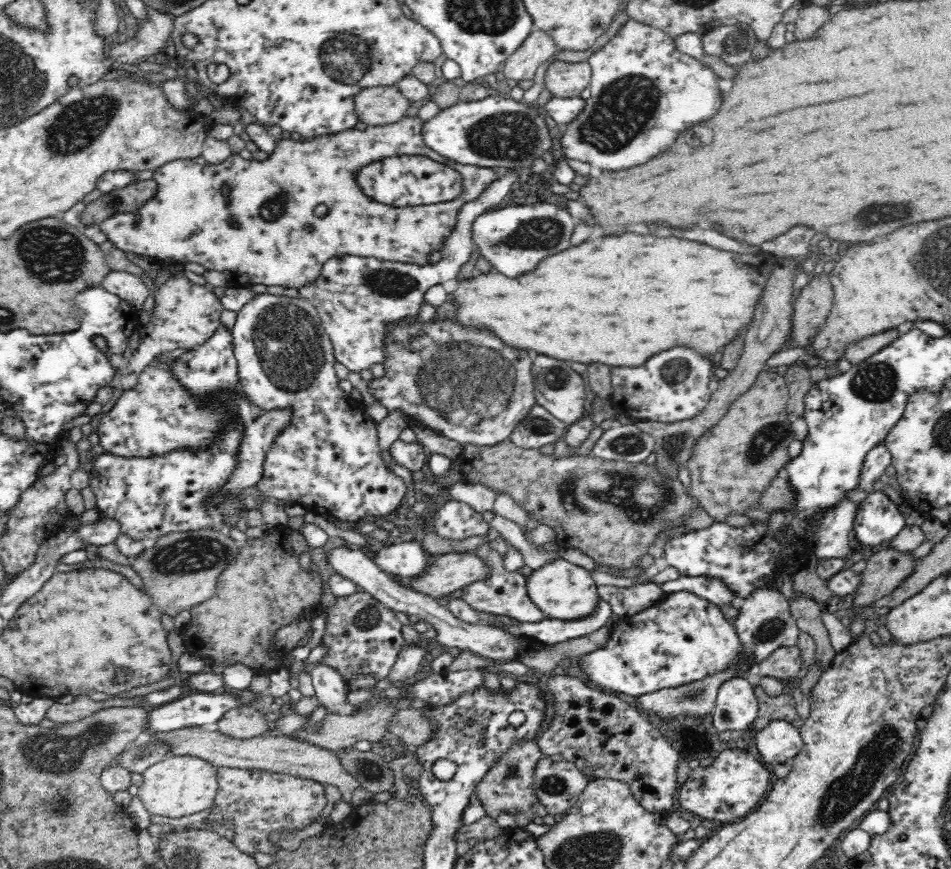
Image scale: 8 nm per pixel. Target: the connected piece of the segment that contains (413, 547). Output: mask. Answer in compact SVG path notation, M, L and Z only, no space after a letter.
M414 539L410 541L385 543L378 547L374 562L390 576L408 578L422 576L434 562L434 555L422 547L422 543Z

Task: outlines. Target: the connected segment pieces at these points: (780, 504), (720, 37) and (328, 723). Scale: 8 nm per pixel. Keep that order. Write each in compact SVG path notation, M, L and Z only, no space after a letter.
M784 468L778 471L778 476L772 480L772 484L766 488L766 492L760 498L760 509L772 510L794 510L796 502L796 491L788 483L788 474Z
M742 23L710 29L701 37L705 54L716 55L732 66L752 61L752 48L760 43L750 27Z
M386 699L384 702L379 702L375 706L370 707L366 712L358 711L357 714L340 715L327 712L324 720L322 720L322 728L318 732L307 732L301 727L293 733L292 737L334 752L338 752L339 749L352 747L353 744L361 740L367 740L371 743L381 741L383 736L388 734L388 721L397 710L392 700Z

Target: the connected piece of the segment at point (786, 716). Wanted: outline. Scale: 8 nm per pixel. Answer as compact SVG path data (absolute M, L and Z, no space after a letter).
M757 685L754 687L755 695L759 704L758 716L752 722L751 728L758 732L768 726L768 723L773 720L785 720L792 722L796 717L797 710L795 709L794 697L787 692L780 696L768 696L764 689Z

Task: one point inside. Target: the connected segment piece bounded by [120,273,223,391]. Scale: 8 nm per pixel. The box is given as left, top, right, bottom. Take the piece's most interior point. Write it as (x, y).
(185, 315)

